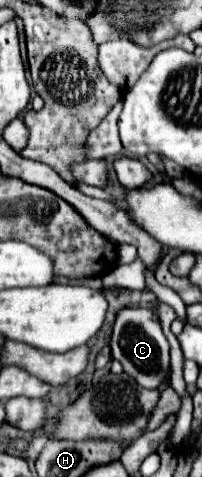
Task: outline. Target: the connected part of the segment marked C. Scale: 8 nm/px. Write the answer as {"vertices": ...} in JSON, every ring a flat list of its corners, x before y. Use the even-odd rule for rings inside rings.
{"vertices":[[128,306,120,308,116,314,110,348,112,358,118,360,124,366,124,372,140,386,148,390,166,388,166,380,170,376,170,346,156,314,152,314,150,310,138,310]]}

